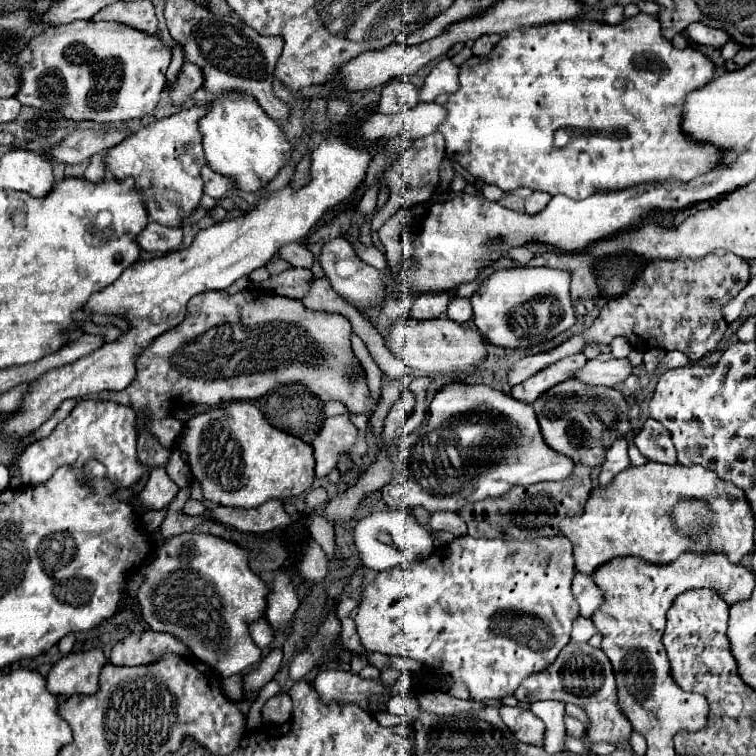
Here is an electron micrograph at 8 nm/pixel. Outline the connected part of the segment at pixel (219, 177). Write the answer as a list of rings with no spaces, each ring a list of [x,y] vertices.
[[[205,164],[201,168],[201,176],[205,182],[205,194],[209,194],[211,198],[223,198],[227,194],[227,190],[235,188],[235,182],[223,174],[217,174],[213,170],[209,170],[209,164]]]

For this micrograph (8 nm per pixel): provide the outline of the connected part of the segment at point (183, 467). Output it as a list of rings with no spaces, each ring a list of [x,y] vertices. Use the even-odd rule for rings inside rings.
[[[171,450],[171,456],[165,464],[165,470],[169,474],[169,478],[179,486],[179,488],[185,488],[189,486],[191,482],[191,472],[189,472],[189,466],[183,462],[183,454],[179,450]]]

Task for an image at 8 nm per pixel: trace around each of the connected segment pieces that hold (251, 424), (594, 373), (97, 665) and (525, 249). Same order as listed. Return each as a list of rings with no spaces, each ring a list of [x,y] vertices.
[[[233,402],[227,408],[197,414],[185,424],[175,448],[189,456],[191,472],[201,482],[205,498],[221,506],[255,508],[271,498],[299,496],[315,480],[313,446],[269,424],[251,402]]]
[[[599,354],[597,358],[589,360],[587,366],[575,374],[575,378],[595,386],[617,386],[625,382],[635,368],[637,366],[633,366],[627,358],[619,360],[613,354]]]
[[[101,648],[69,654],[51,668],[47,676],[47,688],[57,696],[95,694],[99,688],[101,668],[105,664],[107,658]]]
[[[519,246],[519,248],[513,248],[509,252],[509,258],[517,262],[517,266],[525,266],[531,258],[533,258],[533,252],[529,250],[529,246]]]

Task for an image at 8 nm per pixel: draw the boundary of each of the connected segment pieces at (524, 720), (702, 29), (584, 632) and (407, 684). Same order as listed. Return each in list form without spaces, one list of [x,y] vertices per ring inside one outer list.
[[[501,706],[501,718],[507,724],[507,728],[515,734],[515,738],[519,742],[525,744],[533,744],[533,746],[541,746],[543,744],[543,732],[545,732],[545,724],[531,712],[525,708],[509,708],[509,706]]]
[[[693,22],[693,24],[685,30],[685,34],[689,36],[691,42],[703,44],[703,46],[713,46],[713,48],[721,48],[721,46],[729,40],[729,34],[725,34],[725,30],[705,26],[703,22]]]
[[[575,618],[573,620],[573,632],[571,632],[571,642],[589,642],[591,636],[597,634],[597,628],[591,618]]]
[[[401,674],[397,684],[389,690],[389,696],[393,694],[409,694],[411,692],[411,676],[409,674]]]

